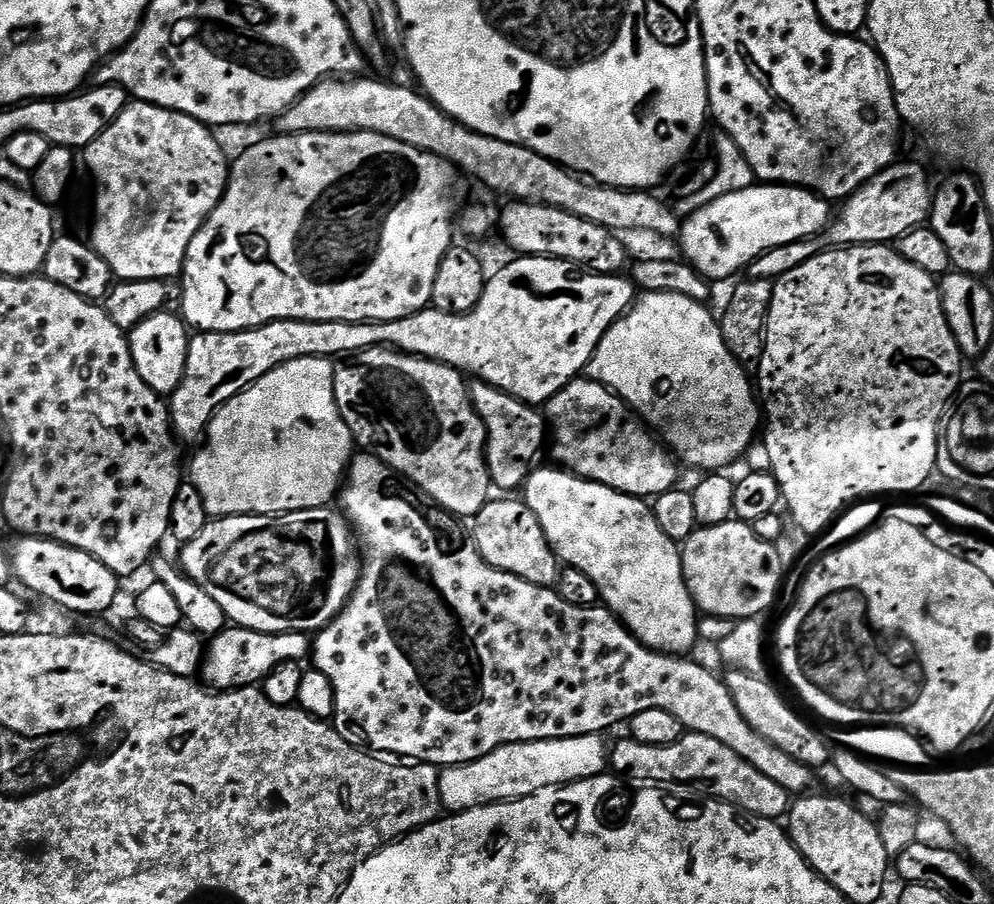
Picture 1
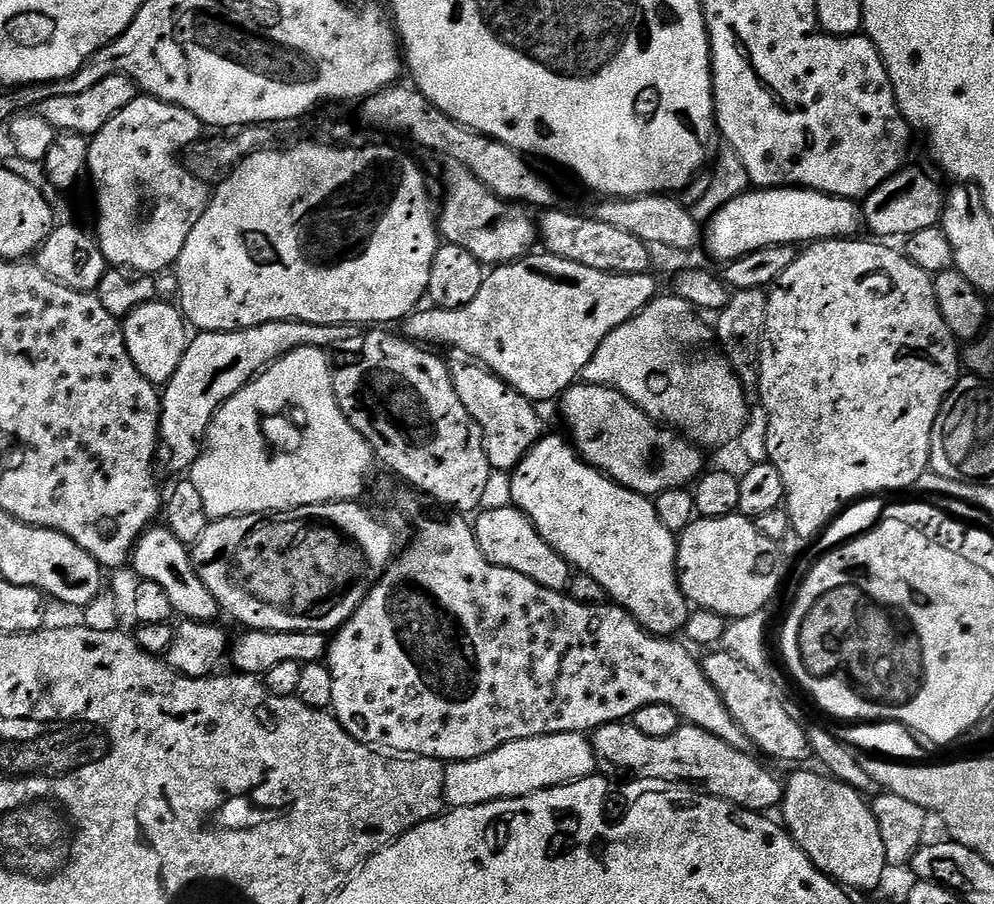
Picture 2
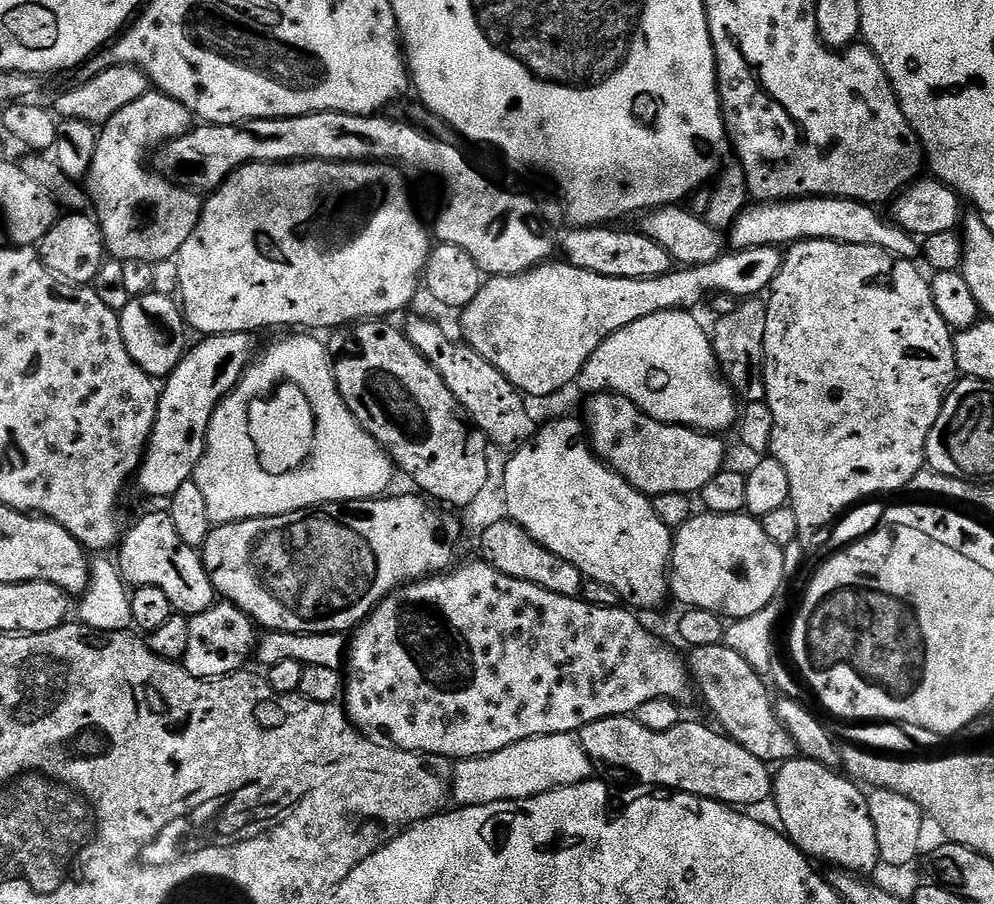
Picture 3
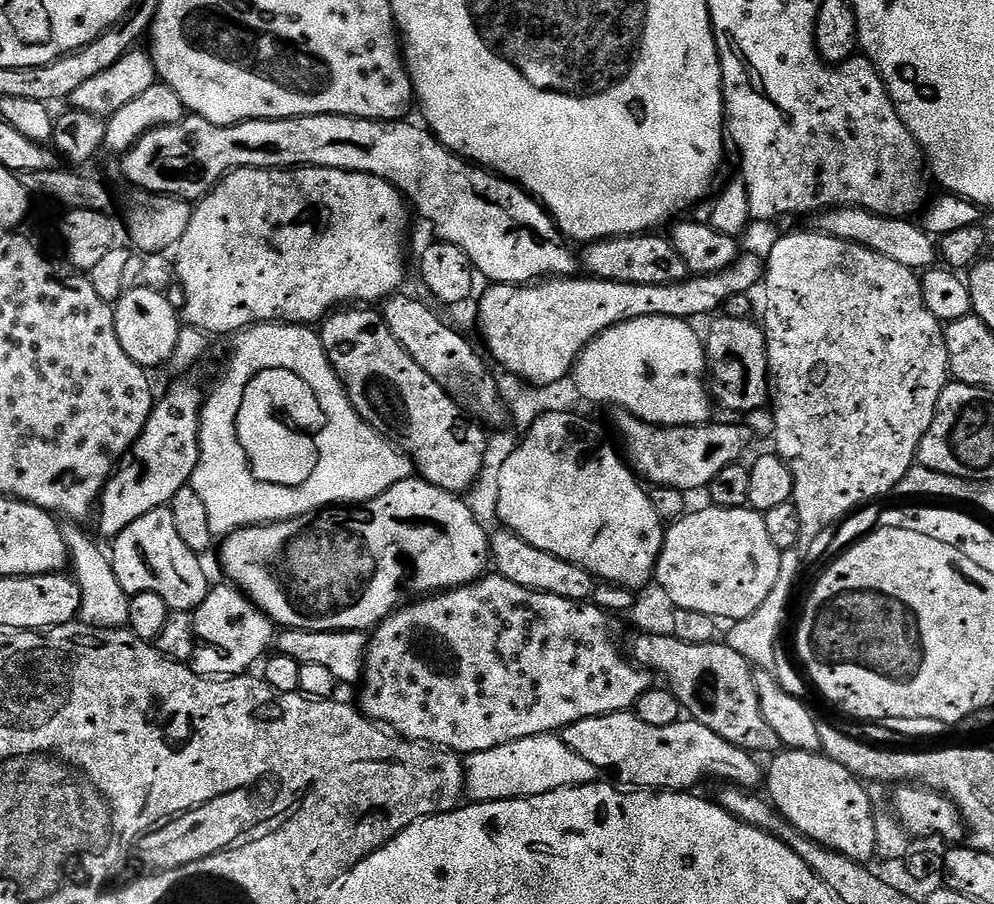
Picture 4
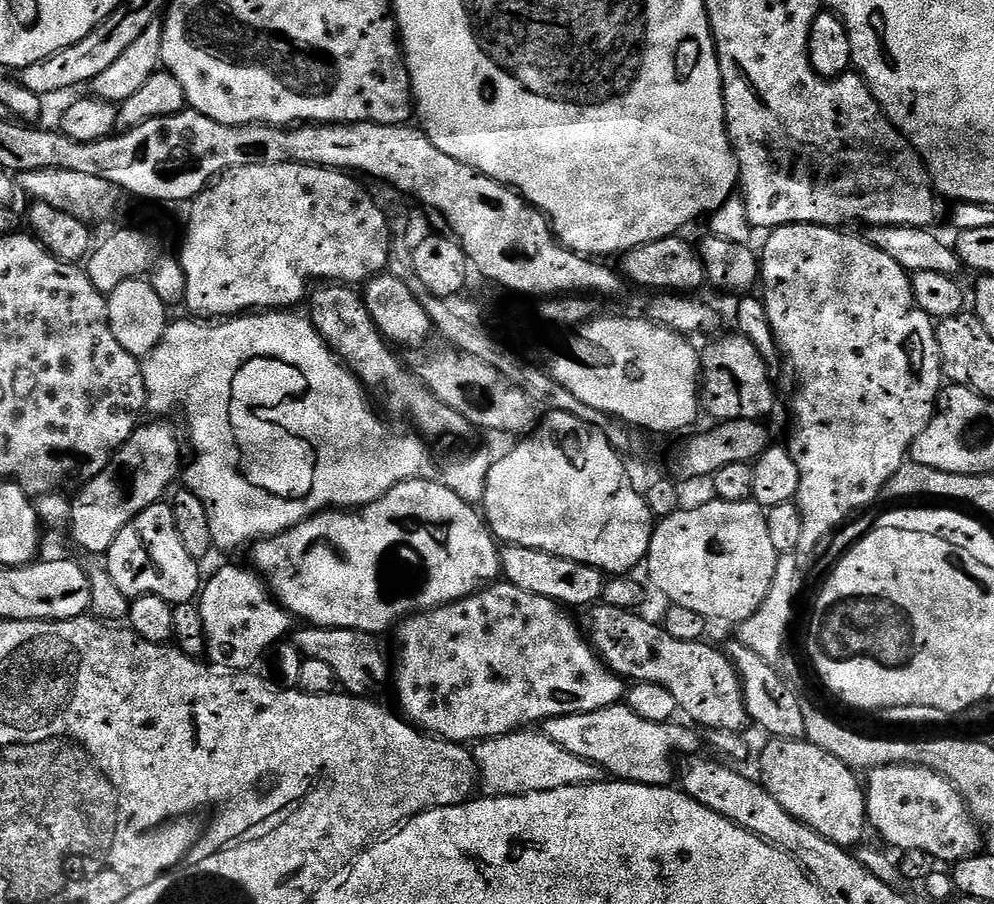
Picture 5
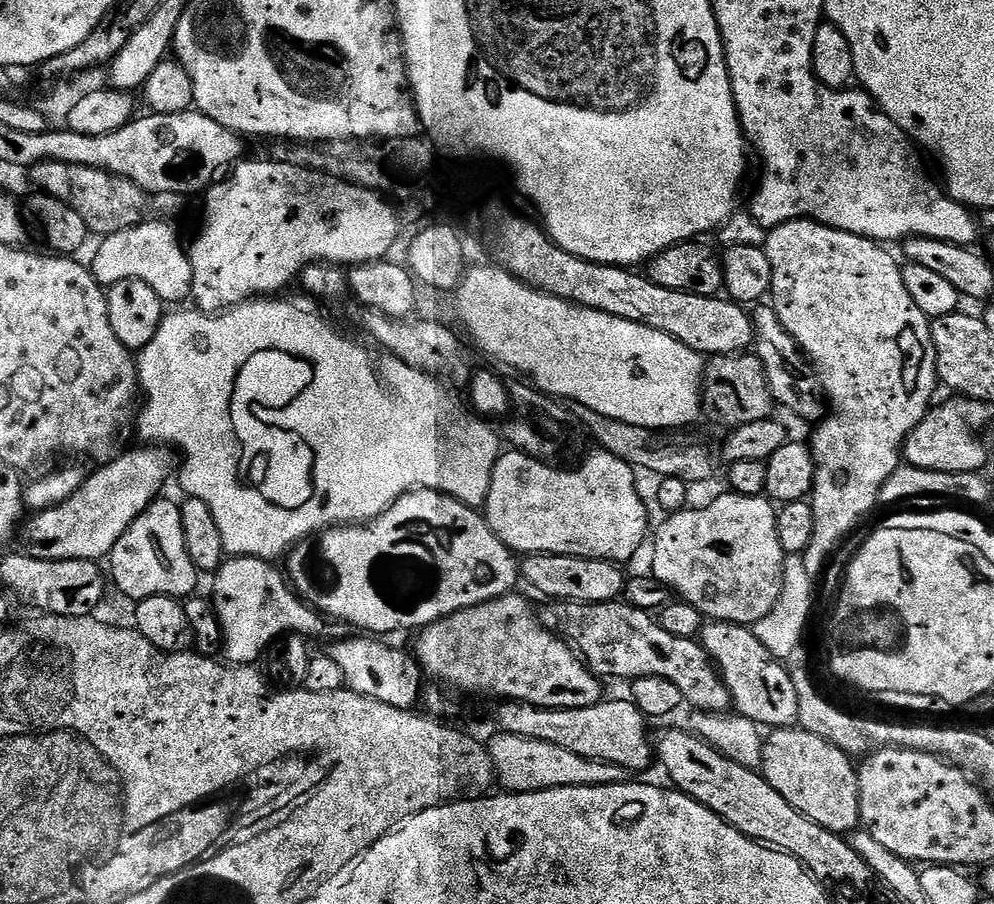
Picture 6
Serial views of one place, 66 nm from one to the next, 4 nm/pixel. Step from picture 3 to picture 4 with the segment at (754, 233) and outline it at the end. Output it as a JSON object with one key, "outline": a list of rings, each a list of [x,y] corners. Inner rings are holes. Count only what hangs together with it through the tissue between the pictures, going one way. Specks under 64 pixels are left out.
{"outline":[[[830,208],[819,213],[818,220],[819,231],[827,236],[869,248],[886,258],[894,258],[894,262],[899,262],[901,266],[913,270],[927,270],[937,263],[937,241],[919,223],[911,224],[911,219],[880,216],[876,212],[866,211],[865,208]]]}

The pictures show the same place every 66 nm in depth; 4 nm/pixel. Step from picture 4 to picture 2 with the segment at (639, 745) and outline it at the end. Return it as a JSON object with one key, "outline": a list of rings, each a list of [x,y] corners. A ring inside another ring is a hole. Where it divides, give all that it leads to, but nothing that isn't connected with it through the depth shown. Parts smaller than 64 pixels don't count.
{"outline":[[[631,722],[607,724],[591,733],[590,739],[599,775],[612,782],[661,780],[664,786],[695,786],[703,795],[761,814],[784,799],[784,784],[776,781],[755,760],[755,755],[738,750],[693,724],[674,730],[670,738],[650,738]]]}

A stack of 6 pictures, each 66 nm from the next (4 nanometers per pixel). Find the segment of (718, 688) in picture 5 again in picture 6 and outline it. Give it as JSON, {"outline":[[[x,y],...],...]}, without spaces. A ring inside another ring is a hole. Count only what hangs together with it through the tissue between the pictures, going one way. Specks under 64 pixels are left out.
{"outline":[[[623,599],[601,604],[552,602],[547,606],[549,608],[542,612],[544,627],[564,637],[595,676],[617,676],[625,682],[647,676],[666,678],[666,682],[682,690],[687,707],[700,712],[720,712],[716,714],[724,714],[732,708],[732,695],[726,690],[704,645],[695,639],[674,638],[674,634],[662,630],[653,613],[630,606]]]}

